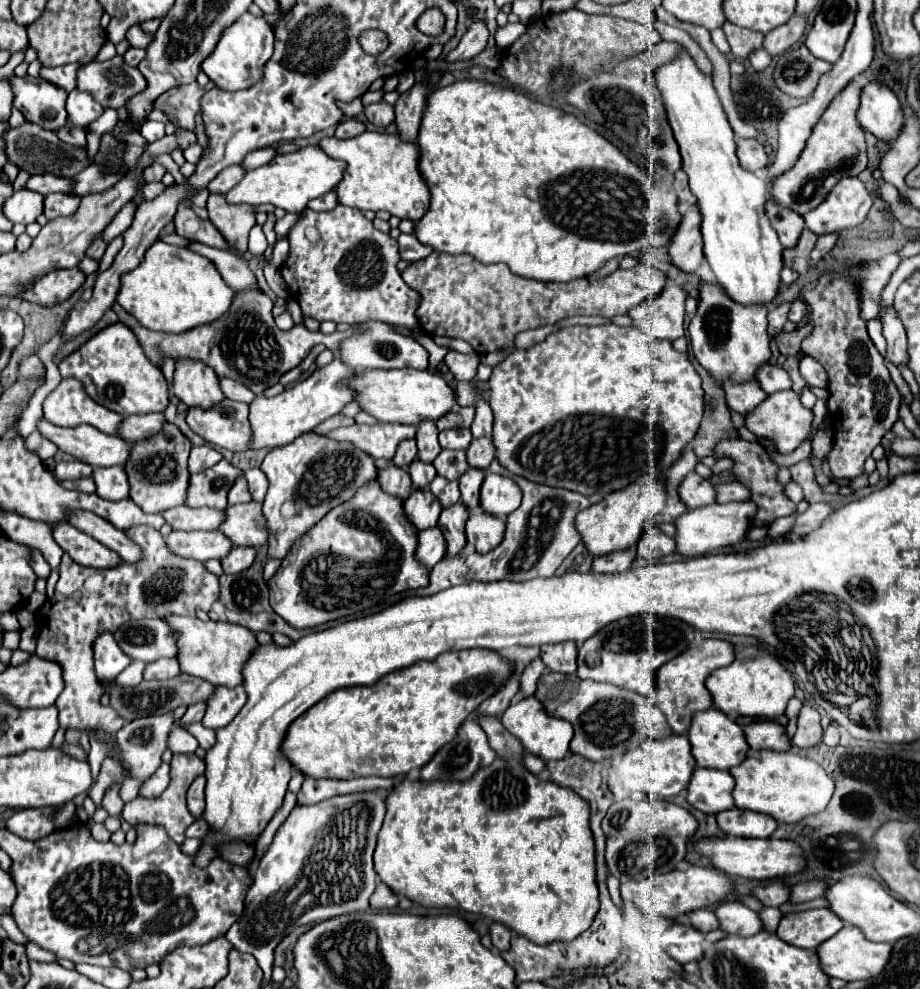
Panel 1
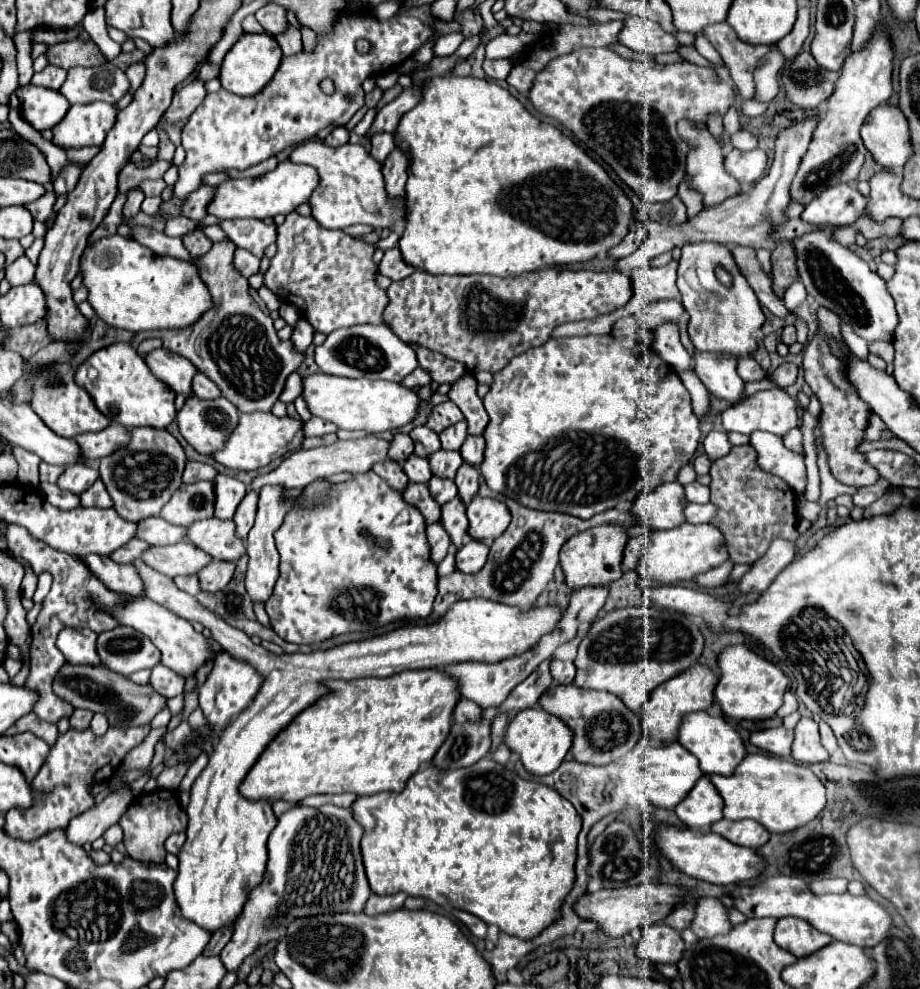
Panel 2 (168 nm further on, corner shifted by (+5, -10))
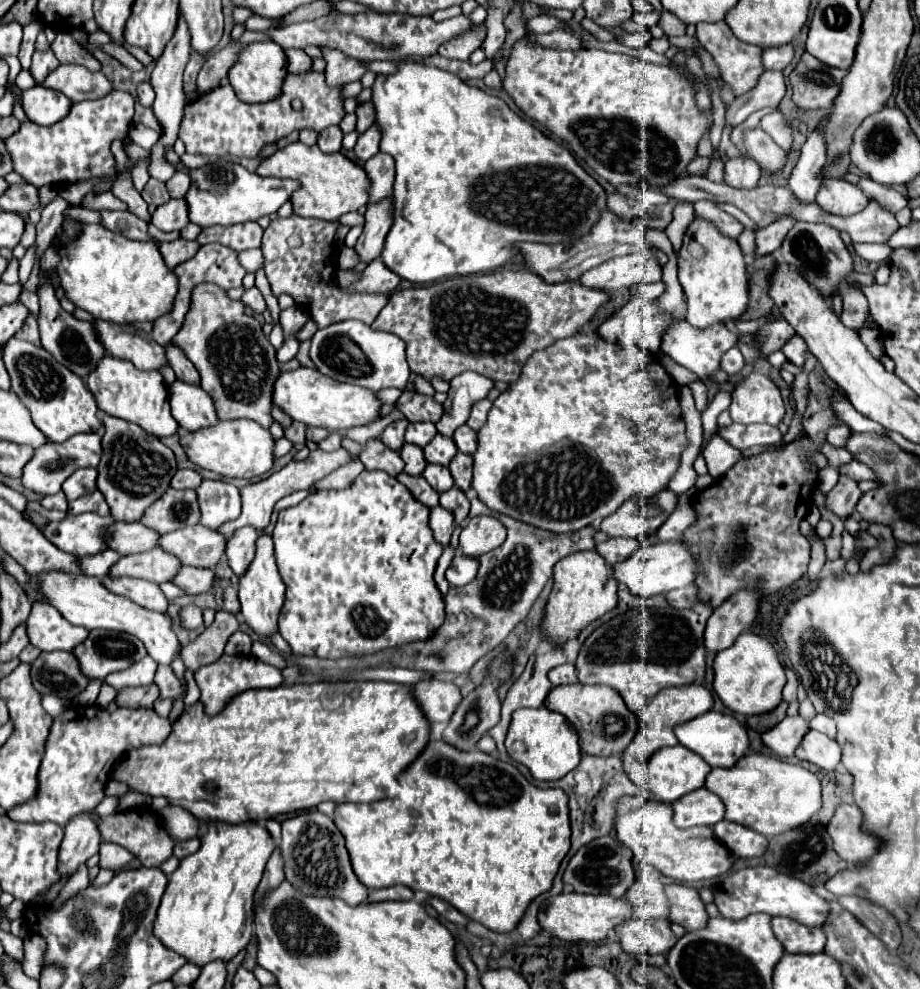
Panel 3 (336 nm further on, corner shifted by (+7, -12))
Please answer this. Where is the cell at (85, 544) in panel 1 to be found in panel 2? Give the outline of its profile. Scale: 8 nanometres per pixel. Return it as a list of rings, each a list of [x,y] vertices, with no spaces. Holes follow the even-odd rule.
[[[82,555],[80,561],[88,567],[88,571],[98,577],[108,589],[120,591],[120,593],[130,593],[130,595],[142,595],[144,597],[144,587],[142,579],[138,577],[136,569],[132,565],[116,563],[106,555]]]

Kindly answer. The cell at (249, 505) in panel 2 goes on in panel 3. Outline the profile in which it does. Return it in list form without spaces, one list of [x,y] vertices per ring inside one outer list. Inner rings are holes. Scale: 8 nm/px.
[[[246,527],[234,533],[234,541],[230,541],[230,545],[226,547],[224,557],[230,569],[236,573],[236,577],[242,577],[250,567],[256,551],[256,539],[258,539],[258,531]]]

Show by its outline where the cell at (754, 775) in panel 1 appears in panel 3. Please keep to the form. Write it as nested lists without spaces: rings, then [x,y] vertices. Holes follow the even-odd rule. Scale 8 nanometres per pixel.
[[[762,753],[744,755],[730,769],[712,769],[706,777],[706,789],[724,801],[726,821],[746,825],[766,837],[804,825],[822,805],[820,779],[814,773]]]

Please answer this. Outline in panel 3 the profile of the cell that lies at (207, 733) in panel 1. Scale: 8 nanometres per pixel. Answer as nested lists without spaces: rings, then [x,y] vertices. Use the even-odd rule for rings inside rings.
[[[70,705],[64,713],[54,717],[54,723],[50,727],[50,735],[46,739],[46,753],[42,757],[38,773],[40,787],[36,801],[18,805],[18,809],[8,811],[8,815],[14,821],[52,821],[60,827],[66,827],[72,817],[88,813],[104,799],[108,771],[126,749],[150,743],[158,745],[164,741],[170,729],[170,721],[162,719],[154,709],[118,707],[114,713],[108,713],[100,707]]]

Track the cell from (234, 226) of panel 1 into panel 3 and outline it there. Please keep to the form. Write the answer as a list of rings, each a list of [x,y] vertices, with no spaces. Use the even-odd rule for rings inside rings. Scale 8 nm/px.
[[[198,285],[194,289],[192,305],[186,315],[186,321],[178,335],[172,339],[172,343],[180,345],[186,353],[186,357],[194,363],[194,367],[200,373],[200,387],[212,397],[216,415],[220,421],[230,419],[252,419],[260,423],[264,429],[270,429],[274,423],[270,411],[270,389],[274,387],[274,381],[280,373],[278,361],[276,361],[276,349],[270,345],[270,341],[262,333],[262,325],[248,317],[244,313],[244,305],[240,301],[230,301],[224,289],[218,289],[218,285]]]

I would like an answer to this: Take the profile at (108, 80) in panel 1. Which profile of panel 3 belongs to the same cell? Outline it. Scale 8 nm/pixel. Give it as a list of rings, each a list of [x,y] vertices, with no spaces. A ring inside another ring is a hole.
[[[70,63],[58,65],[52,73],[48,73],[42,85],[64,93],[72,103],[98,99],[112,91],[110,81],[100,71],[92,73],[88,69],[82,69],[82,65],[70,65]]]

